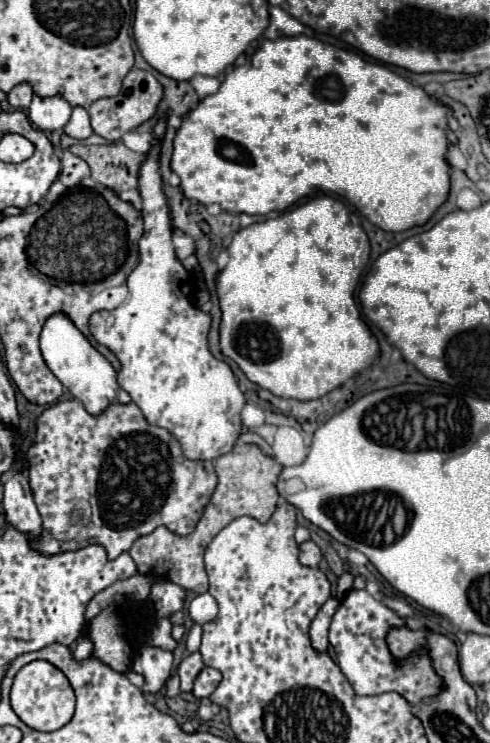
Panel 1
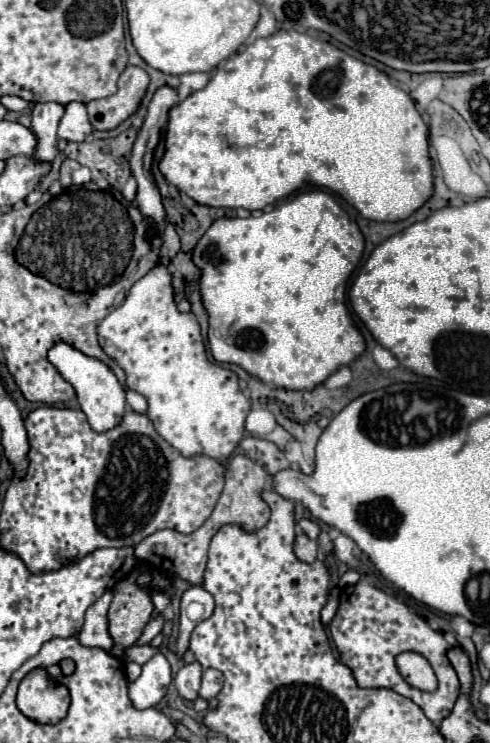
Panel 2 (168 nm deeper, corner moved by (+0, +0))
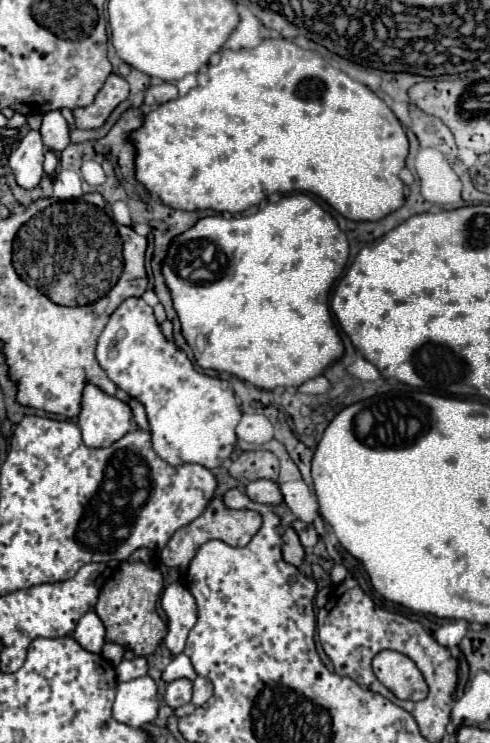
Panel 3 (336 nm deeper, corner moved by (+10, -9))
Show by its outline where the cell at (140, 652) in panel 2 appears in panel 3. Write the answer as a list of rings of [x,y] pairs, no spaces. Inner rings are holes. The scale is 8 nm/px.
[[[87,612],[73,630],[73,638],[89,652],[101,654],[101,648],[105,644],[105,626],[99,620],[95,612]]]

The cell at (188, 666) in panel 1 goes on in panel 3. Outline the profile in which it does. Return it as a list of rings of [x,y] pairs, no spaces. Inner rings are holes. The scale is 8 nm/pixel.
[[[185,678],[169,682],[167,690],[165,690],[165,702],[171,708],[179,708],[179,706],[191,702],[191,688],[193,688],[193,682],[185,680]]]

